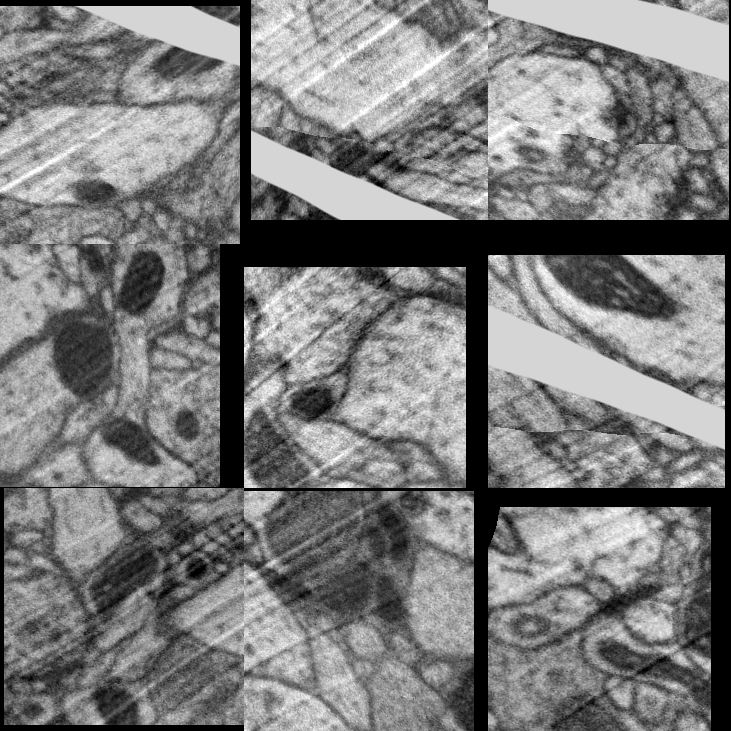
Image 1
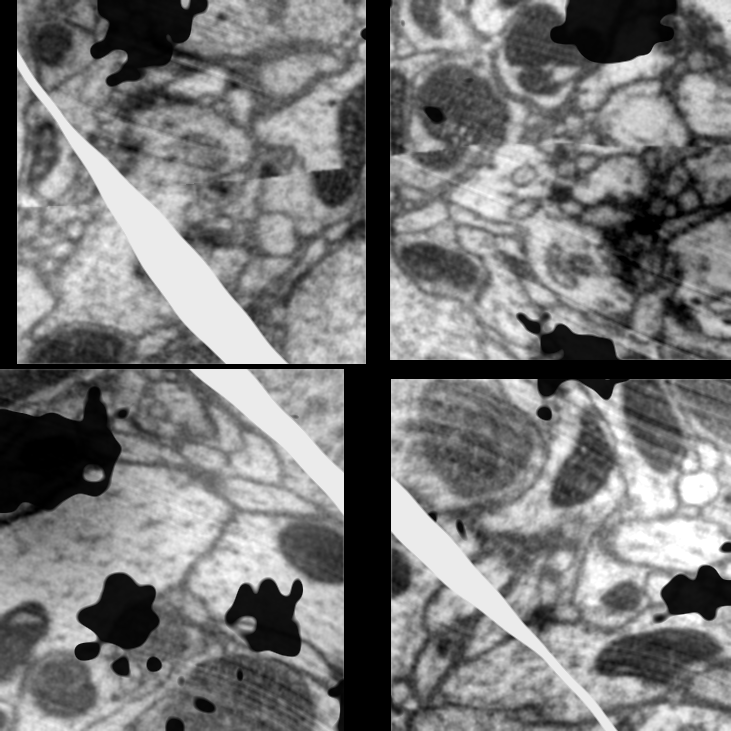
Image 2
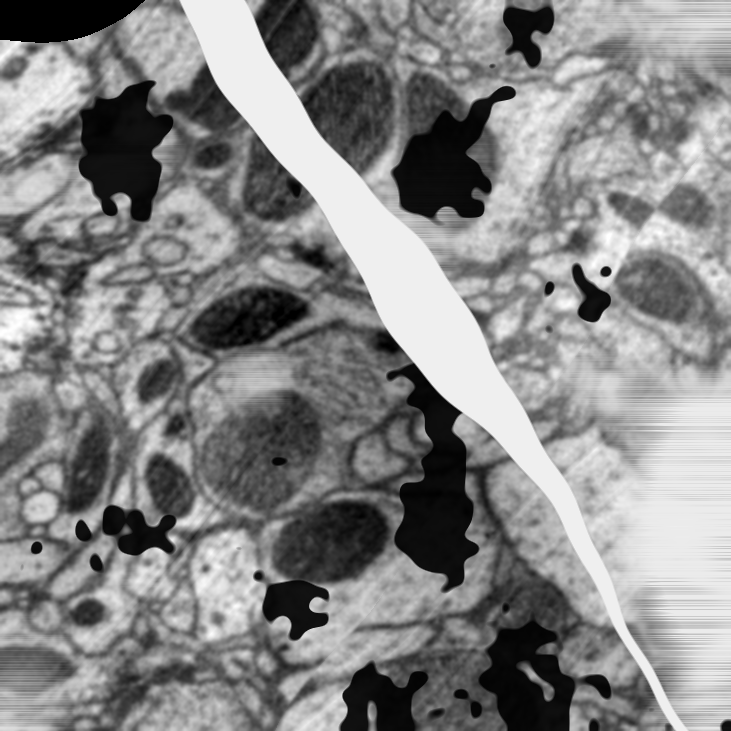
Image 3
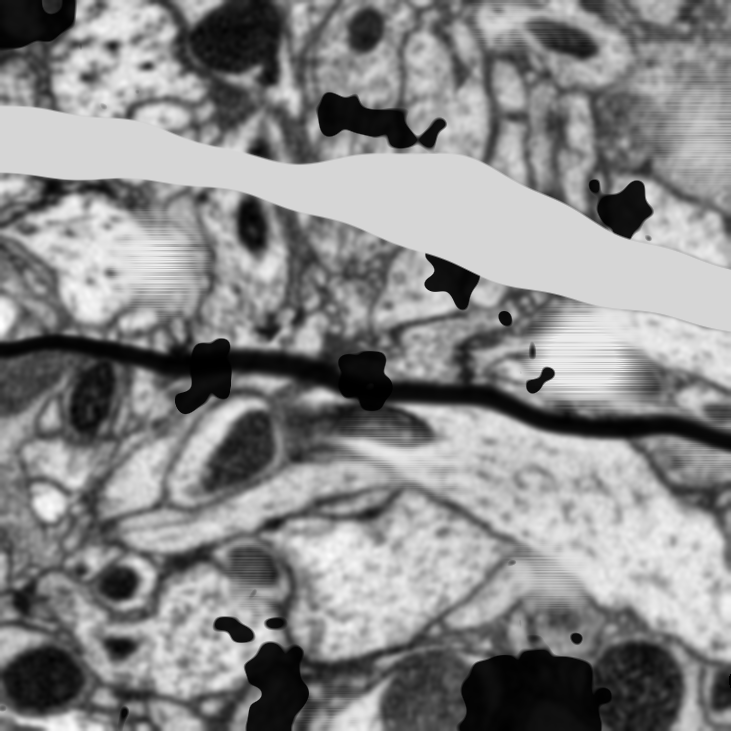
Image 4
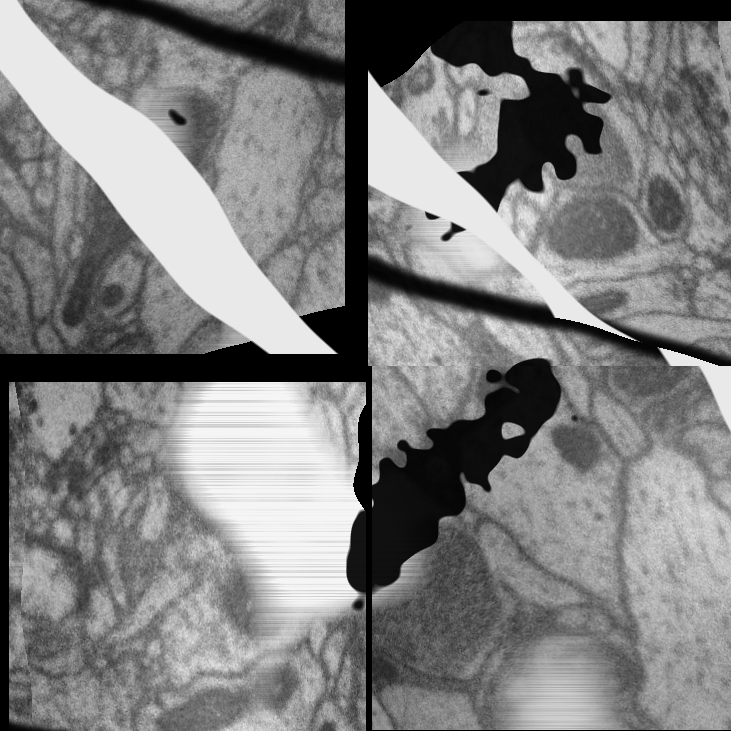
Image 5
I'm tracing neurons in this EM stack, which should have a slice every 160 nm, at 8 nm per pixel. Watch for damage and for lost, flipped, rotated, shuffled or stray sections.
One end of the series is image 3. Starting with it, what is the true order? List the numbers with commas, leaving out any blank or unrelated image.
3, 2, 5, 4, 1

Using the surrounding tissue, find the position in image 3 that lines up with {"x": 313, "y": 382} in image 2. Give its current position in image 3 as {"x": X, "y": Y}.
{"x": 352, "y": 398}

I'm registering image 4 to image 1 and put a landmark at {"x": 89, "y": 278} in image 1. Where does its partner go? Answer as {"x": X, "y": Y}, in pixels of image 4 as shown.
{"x": 205, "y": 106}

